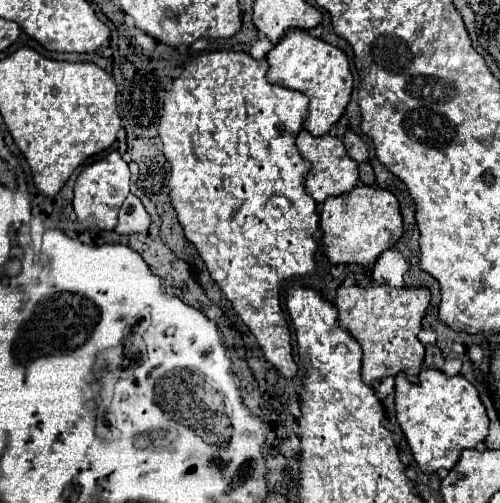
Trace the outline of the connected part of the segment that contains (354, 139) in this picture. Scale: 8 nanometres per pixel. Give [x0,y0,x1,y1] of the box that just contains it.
[344,131,368,163]

